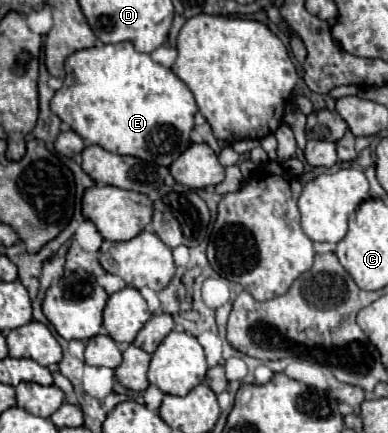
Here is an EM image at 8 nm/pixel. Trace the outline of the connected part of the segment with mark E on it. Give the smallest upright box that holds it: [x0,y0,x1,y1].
[51,41,197,167]

